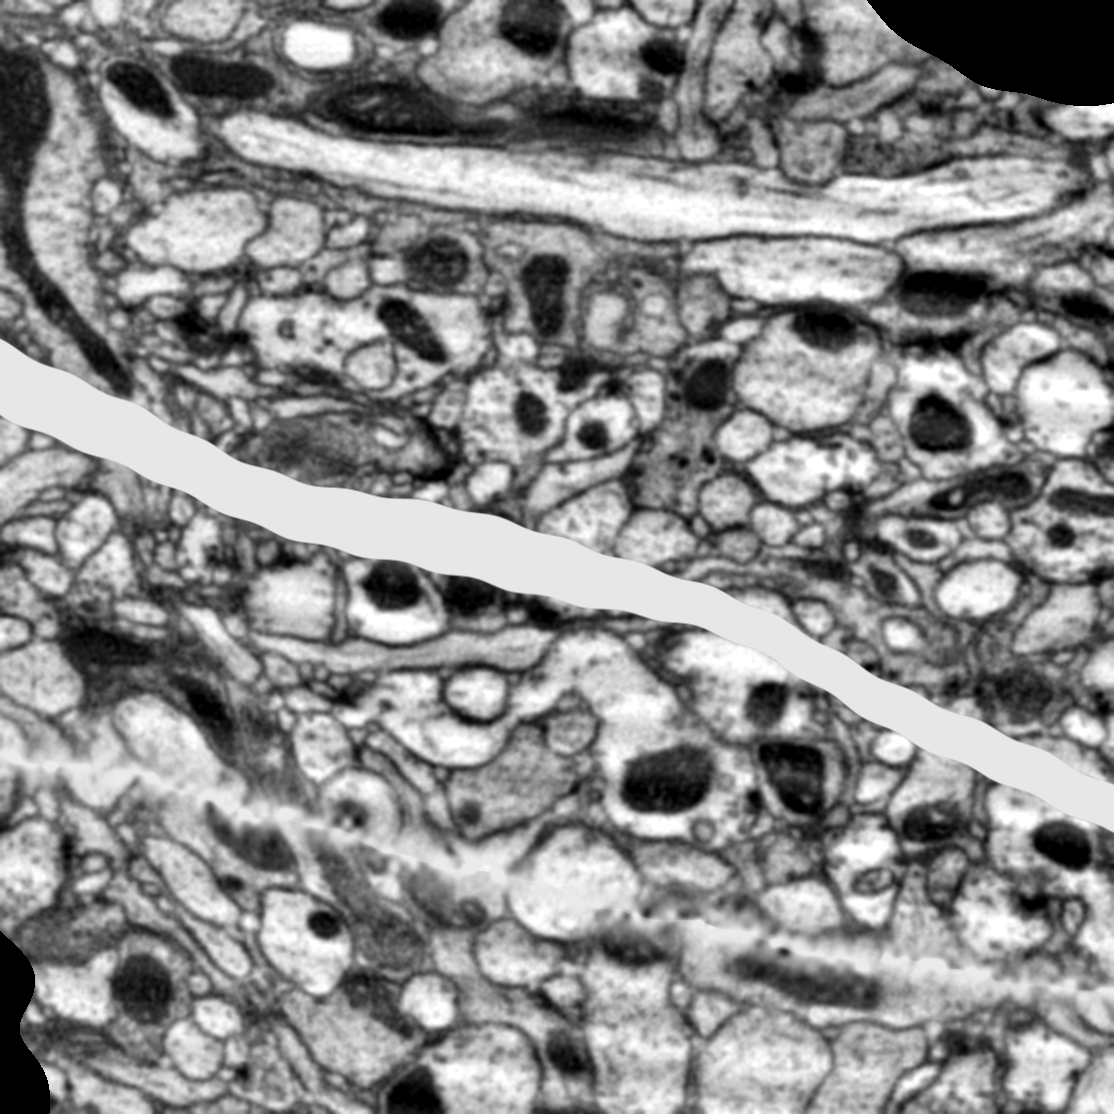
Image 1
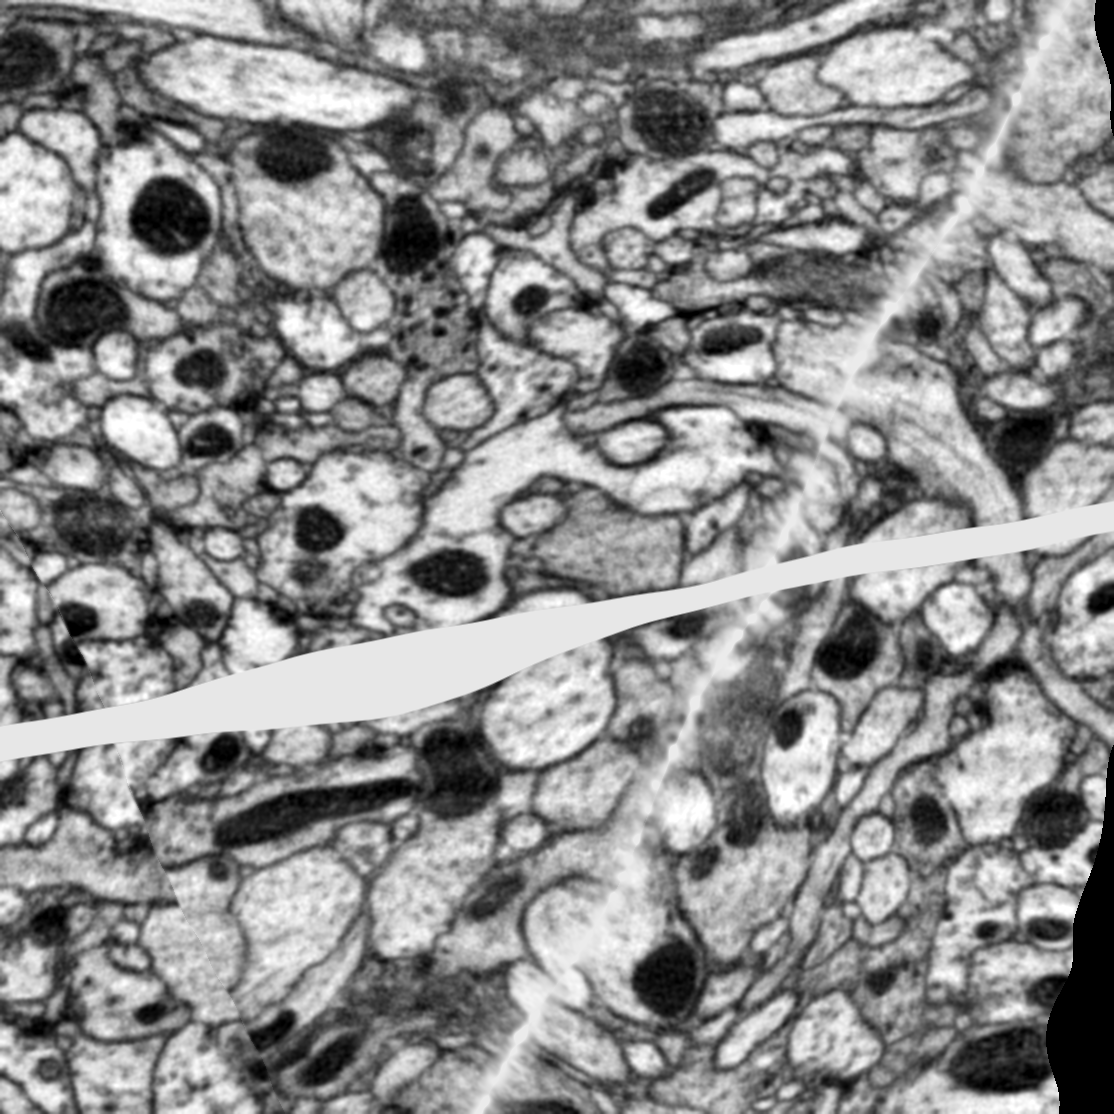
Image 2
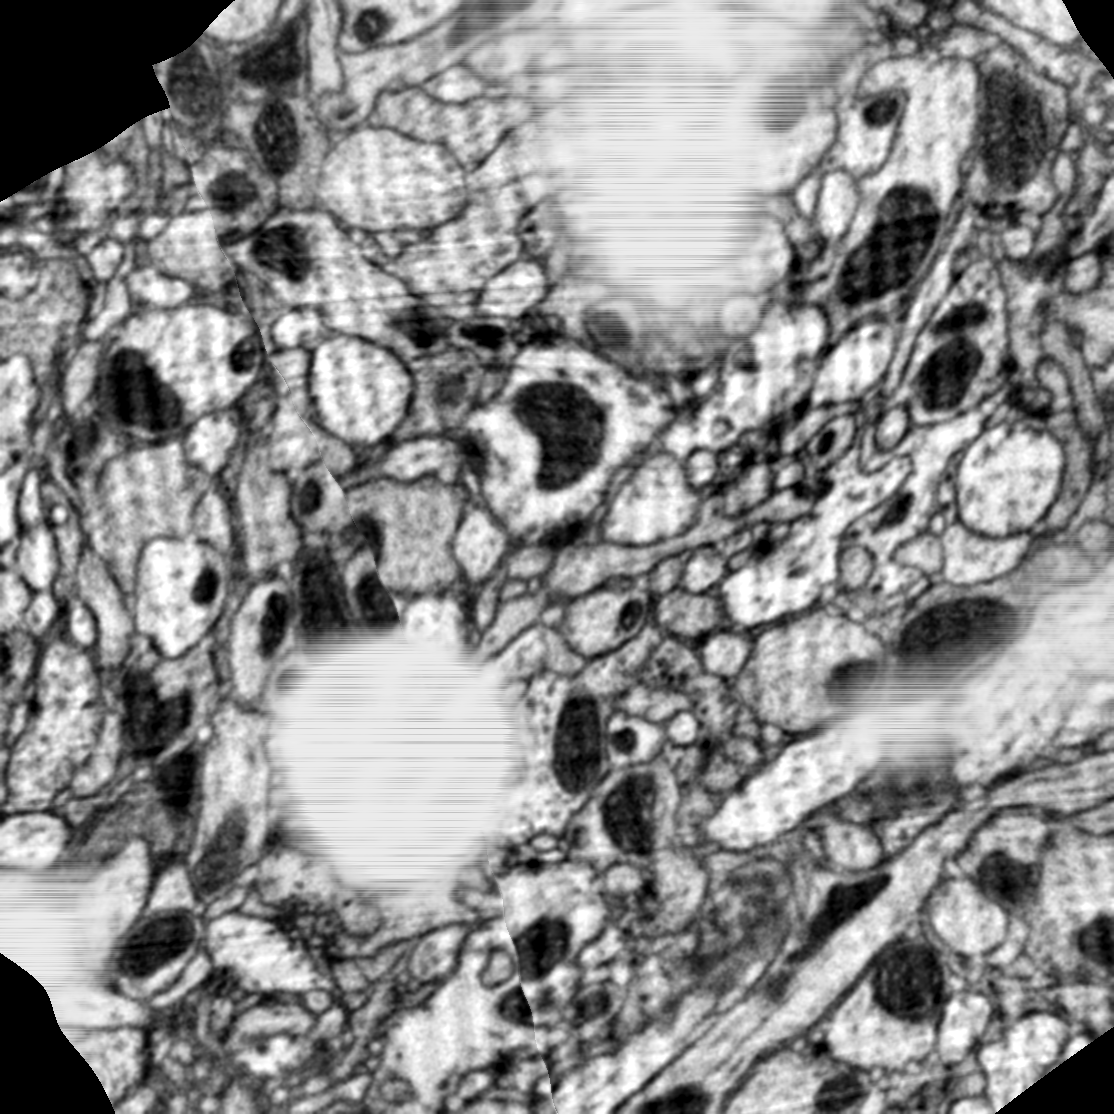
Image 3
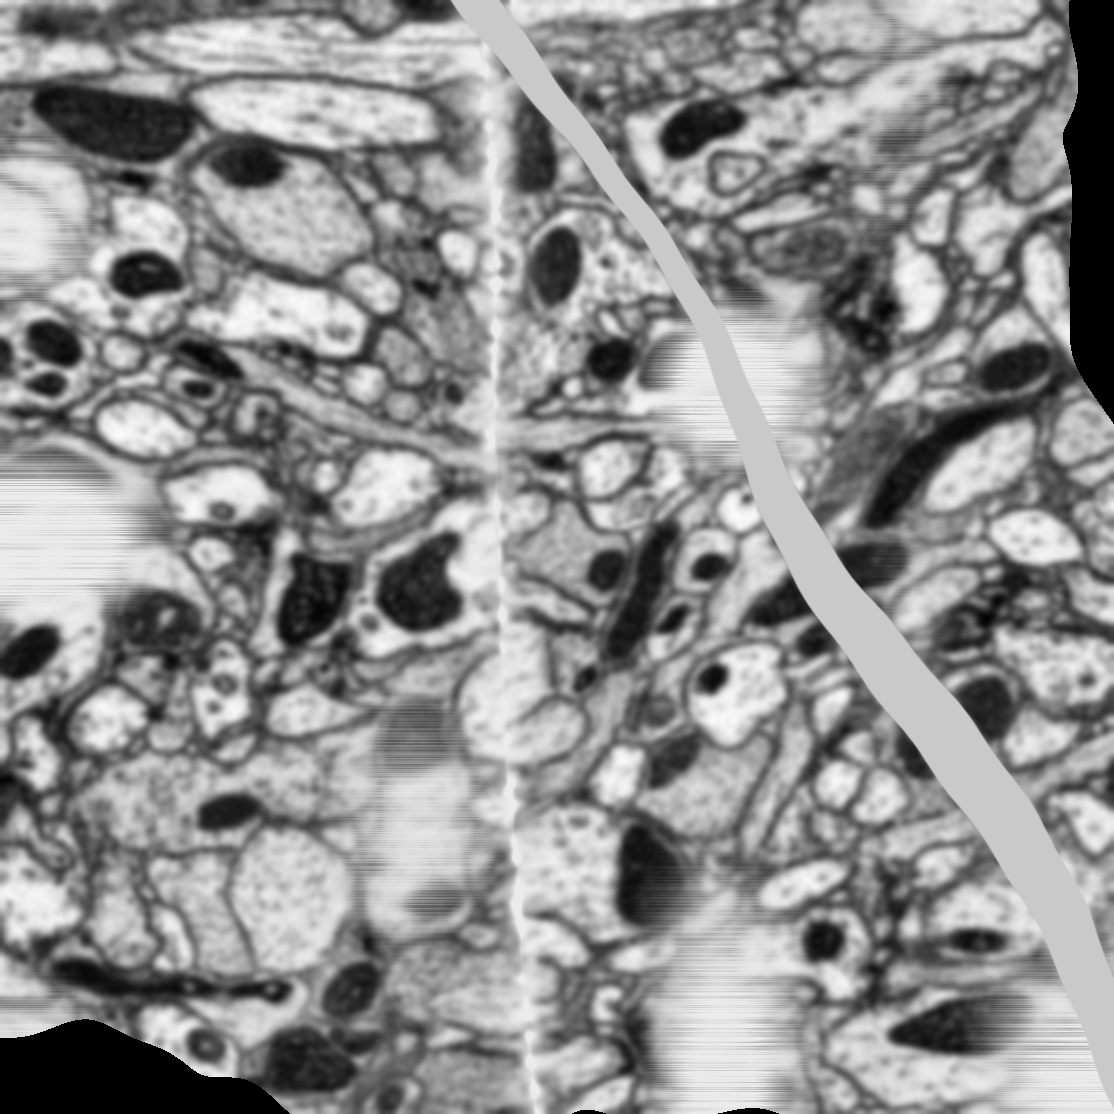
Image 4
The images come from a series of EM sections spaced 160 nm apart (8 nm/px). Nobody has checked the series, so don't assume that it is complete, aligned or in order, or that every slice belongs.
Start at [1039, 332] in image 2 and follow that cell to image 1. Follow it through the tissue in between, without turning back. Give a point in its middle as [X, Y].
[38, 533]

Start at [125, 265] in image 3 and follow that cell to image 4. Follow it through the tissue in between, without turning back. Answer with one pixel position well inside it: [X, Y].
[648, 955]

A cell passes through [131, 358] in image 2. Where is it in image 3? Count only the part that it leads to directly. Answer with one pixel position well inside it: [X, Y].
[891, 426]

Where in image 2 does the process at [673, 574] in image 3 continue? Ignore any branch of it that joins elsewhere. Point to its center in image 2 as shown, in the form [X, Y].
[350, 415]

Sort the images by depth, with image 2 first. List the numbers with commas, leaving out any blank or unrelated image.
2, 1, 4, 3

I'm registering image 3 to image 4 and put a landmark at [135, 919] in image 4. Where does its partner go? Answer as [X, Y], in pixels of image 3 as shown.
[506, 63]

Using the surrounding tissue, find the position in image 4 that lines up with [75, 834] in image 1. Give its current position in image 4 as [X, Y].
[1043, 579]

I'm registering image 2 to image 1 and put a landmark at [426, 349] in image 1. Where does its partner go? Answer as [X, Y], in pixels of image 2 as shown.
[683, 196]

